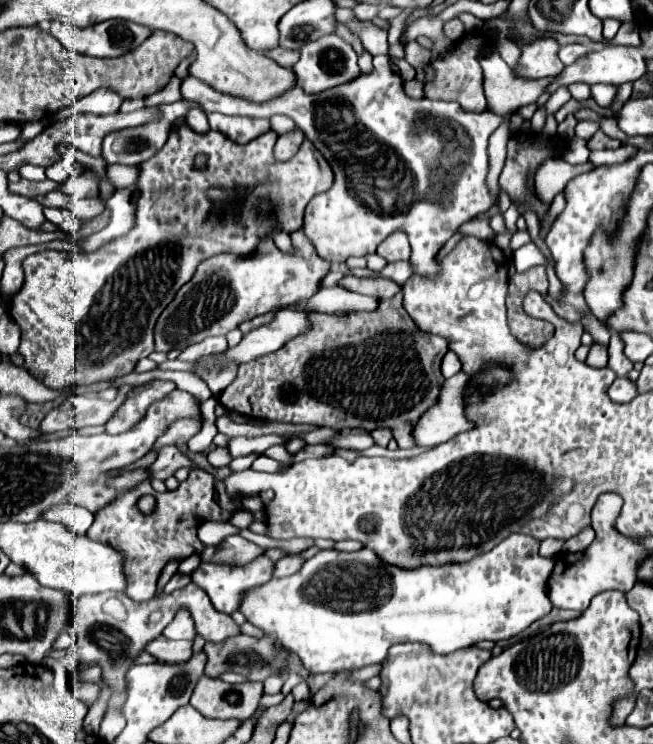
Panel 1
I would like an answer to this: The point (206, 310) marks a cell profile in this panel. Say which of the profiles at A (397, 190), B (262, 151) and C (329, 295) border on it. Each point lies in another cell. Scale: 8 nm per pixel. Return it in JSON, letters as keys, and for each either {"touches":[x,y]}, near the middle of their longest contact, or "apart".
{"A":{"touches":[313,246]},"B":{"touches":[193,275]},"C":{"touches":[308,298]}}

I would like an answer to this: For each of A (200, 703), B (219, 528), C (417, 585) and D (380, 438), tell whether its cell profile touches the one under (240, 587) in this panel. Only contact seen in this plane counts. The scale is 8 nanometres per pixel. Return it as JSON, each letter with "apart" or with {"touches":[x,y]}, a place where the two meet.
{"A":"apart","B":"apart","C":{"touches":[252,589]},"D":"apart"}

